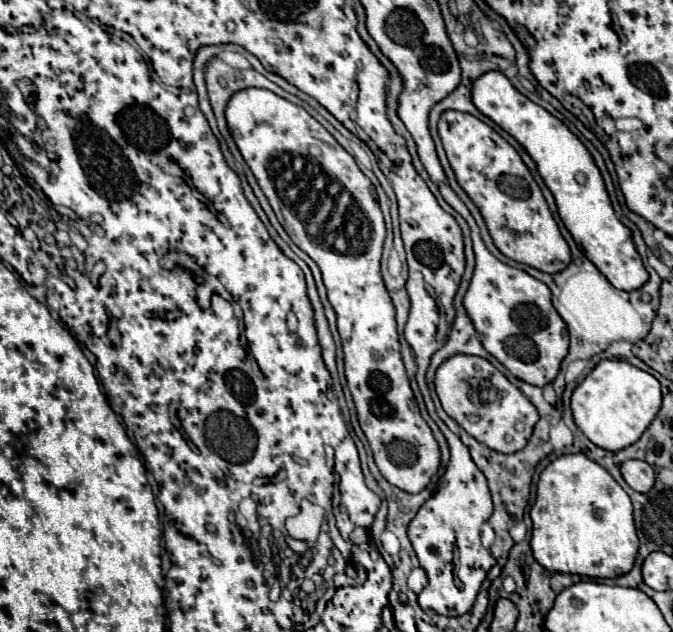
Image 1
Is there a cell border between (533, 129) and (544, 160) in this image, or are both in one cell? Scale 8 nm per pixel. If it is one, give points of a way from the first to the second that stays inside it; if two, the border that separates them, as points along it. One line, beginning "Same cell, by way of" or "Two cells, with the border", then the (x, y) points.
Same cell, by way of (548, 152)

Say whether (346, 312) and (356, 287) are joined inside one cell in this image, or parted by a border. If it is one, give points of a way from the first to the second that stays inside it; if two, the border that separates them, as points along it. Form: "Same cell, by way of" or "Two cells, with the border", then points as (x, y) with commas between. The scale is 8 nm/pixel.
Same cell, by way of (350, 299)

